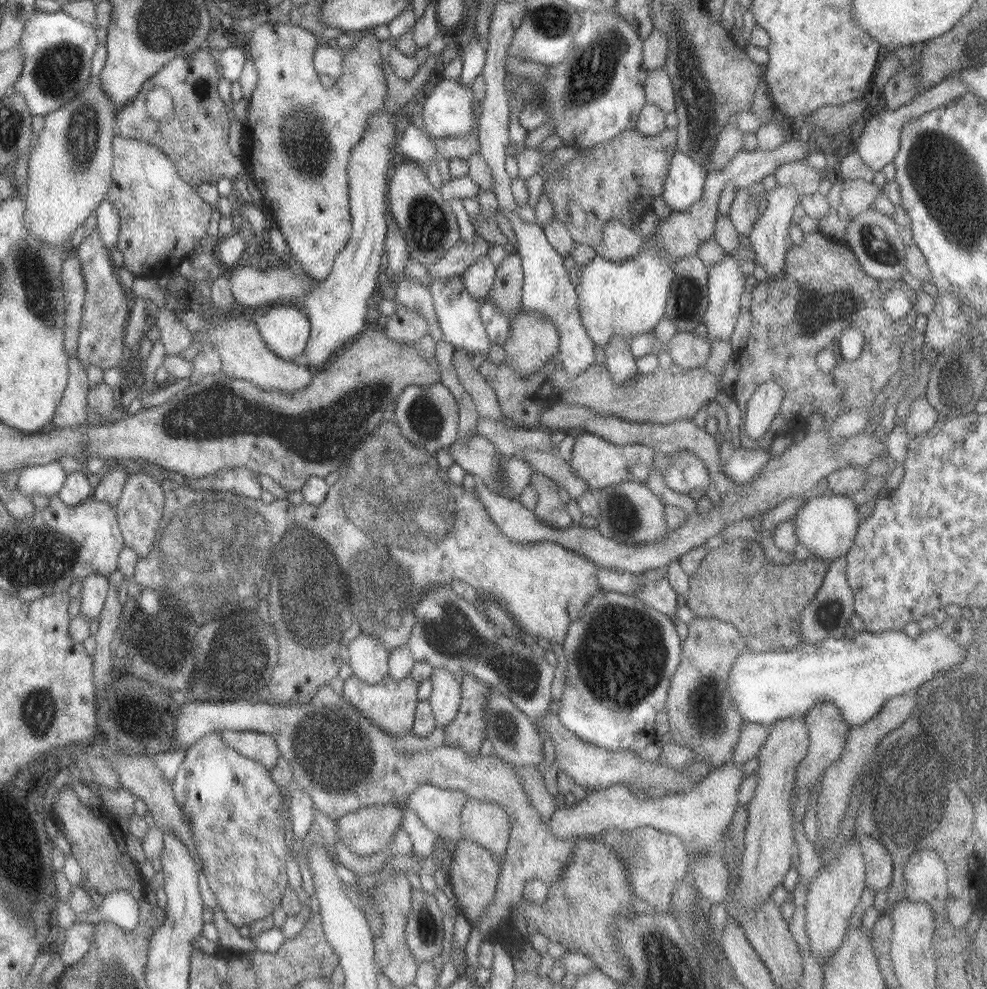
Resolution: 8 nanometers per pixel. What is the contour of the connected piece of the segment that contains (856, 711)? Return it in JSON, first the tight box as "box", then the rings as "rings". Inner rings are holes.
{"box":[727,626,965,725],"rings":[[[937,626],[911,639],[901,631],[856,632],[853,637],[827,637],[813,644],[799,643],[786,651],[751,652],[744,650],[732,664],[727,688],[733,706],[745,723],[771,725],[785,717],[801,718],[814,705],[830,702],[838,708],[848,725],[866,723],[877,714],[886,700],[909,692],[938,674],[963,661],[965,651],[949,640]]]}

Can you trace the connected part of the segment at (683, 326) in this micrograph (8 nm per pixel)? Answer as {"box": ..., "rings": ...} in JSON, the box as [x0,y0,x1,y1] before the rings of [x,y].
{"box":[663,255,708,333],"rings":[[[697,255],[686,256],[675,263],[663,317],[675,324],[679,332],[691,333],[702,322],[707,271],[708,267],[703,266]]]}

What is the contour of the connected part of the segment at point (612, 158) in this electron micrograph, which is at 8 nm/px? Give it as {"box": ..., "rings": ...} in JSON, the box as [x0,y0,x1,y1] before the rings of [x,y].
{"box":[542,128,676,248],"rings":[[[675,128],[664,129],[653,137],[639,135],[635,130],[622,131],[607,142],[589,147],[584,157],[575,154],[554,175],[547,177],[542,186],[542,192],[553,209],[554,219],[567,229],[574,243],[591,248],[601,242],[601,228],[608,220],[618,220],[623,226],[637,231],[638,222],[647,212],[651,200],[662,193],[669,161],[676,151],[676,138]]]}

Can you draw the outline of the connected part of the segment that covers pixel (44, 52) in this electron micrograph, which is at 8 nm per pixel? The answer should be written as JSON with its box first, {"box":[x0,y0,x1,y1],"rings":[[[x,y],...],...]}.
{"box":[11,11,99,117],"rings":[[[34,11],[23,26],[19,40],[21,72],[11,91],[25,101],[32,116],[45,117],[72,100],[93,79],[89,75],[89,65],[99,40],[93,24],[80,22],[62,11]]]}

